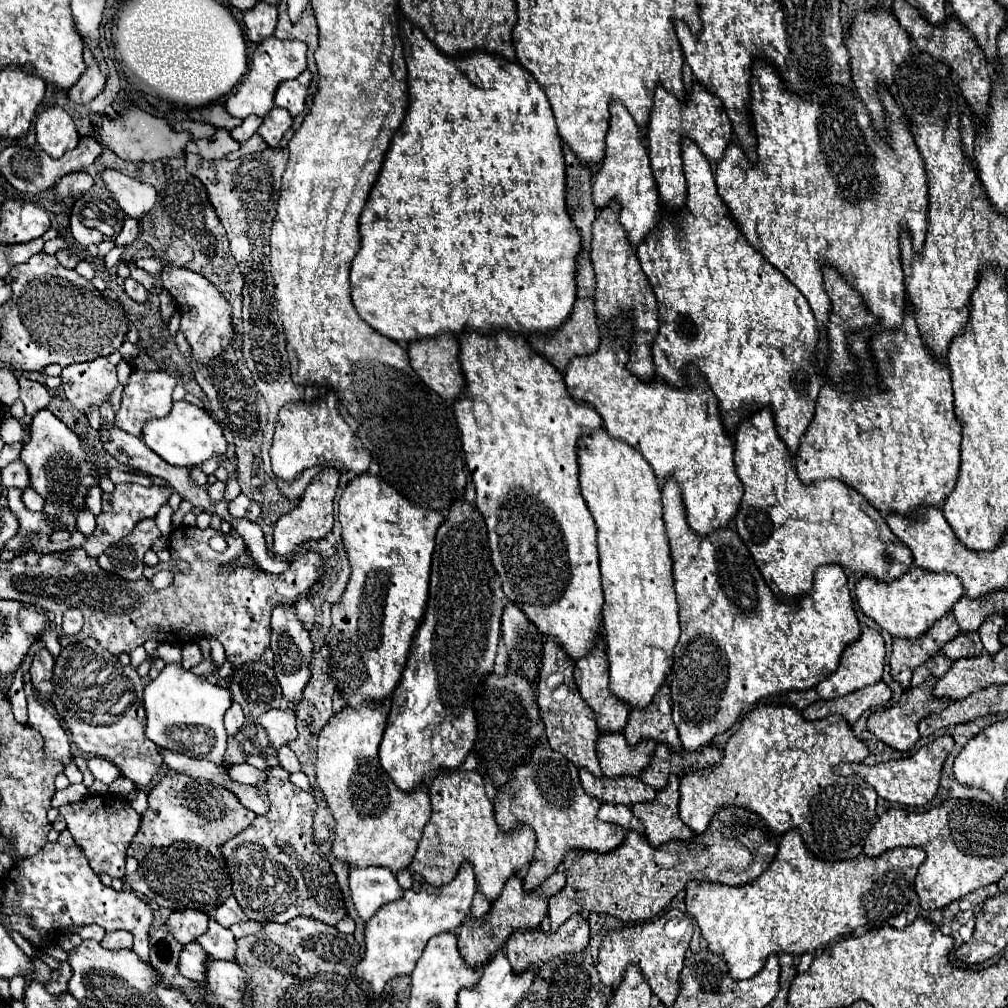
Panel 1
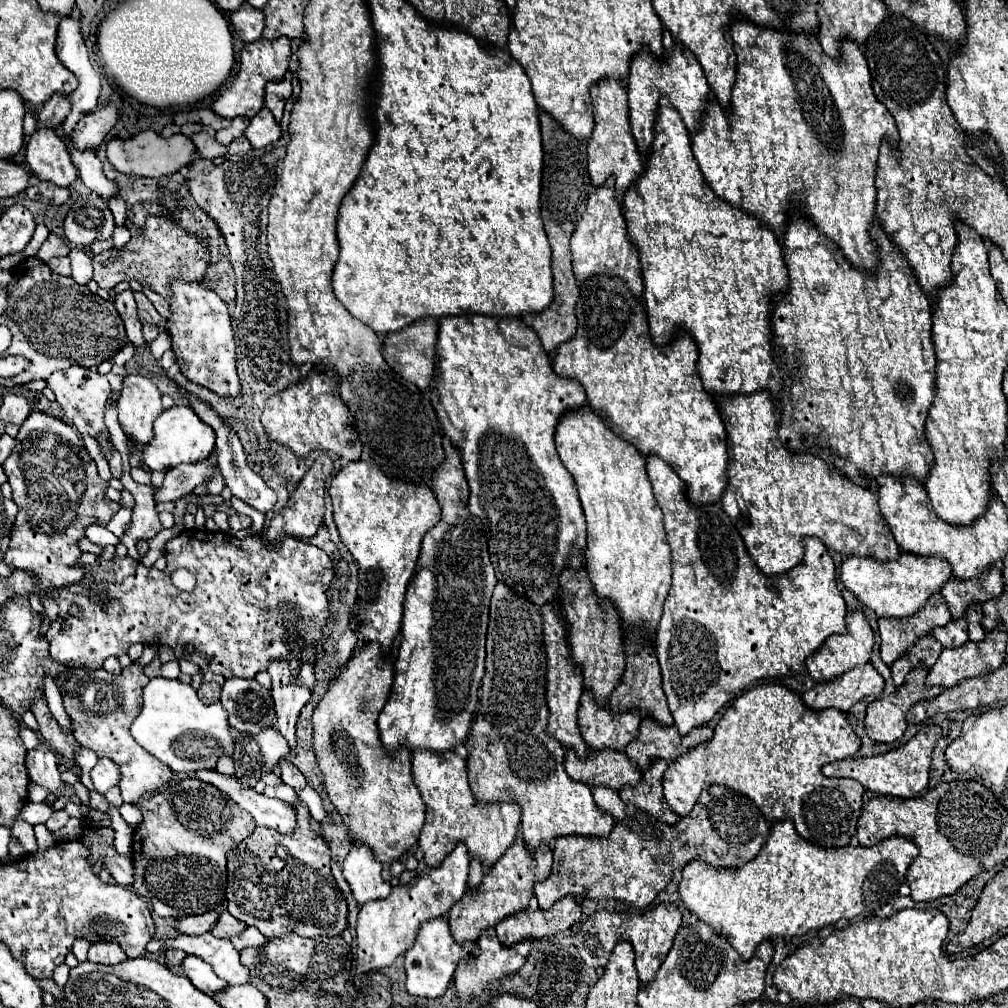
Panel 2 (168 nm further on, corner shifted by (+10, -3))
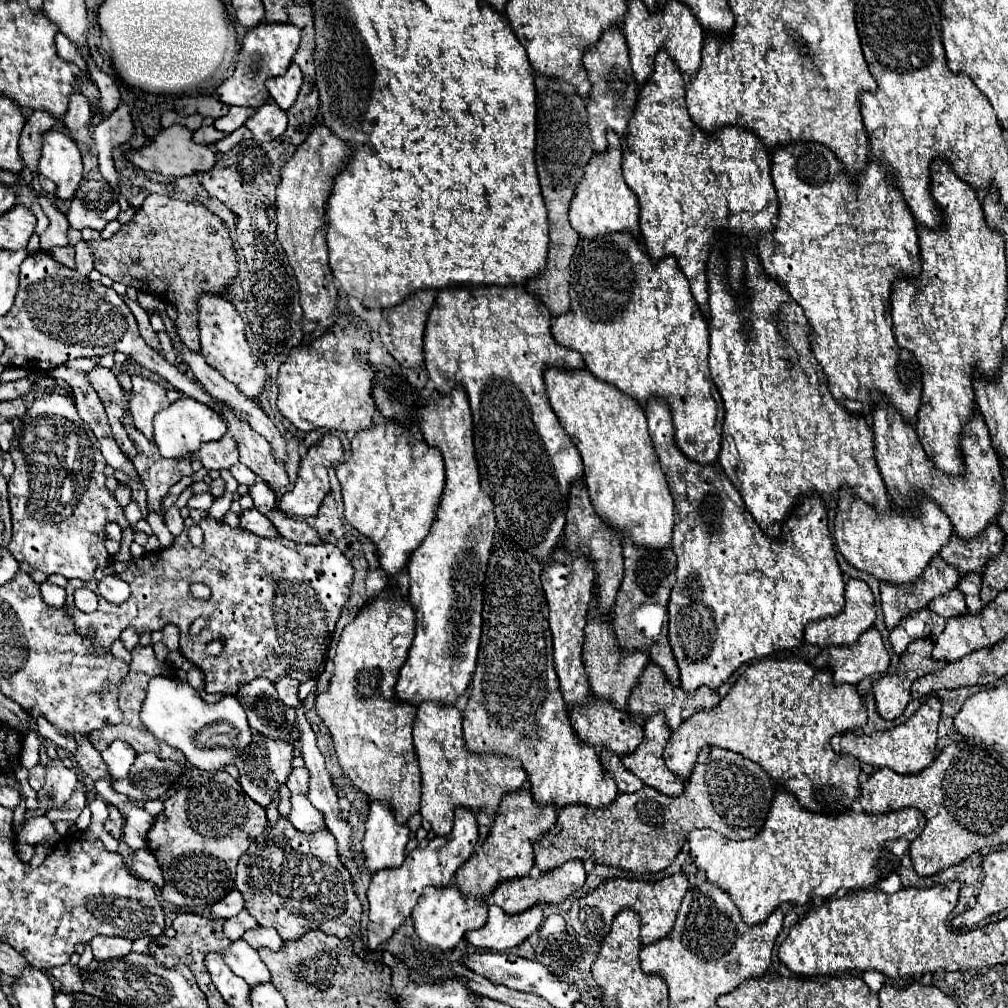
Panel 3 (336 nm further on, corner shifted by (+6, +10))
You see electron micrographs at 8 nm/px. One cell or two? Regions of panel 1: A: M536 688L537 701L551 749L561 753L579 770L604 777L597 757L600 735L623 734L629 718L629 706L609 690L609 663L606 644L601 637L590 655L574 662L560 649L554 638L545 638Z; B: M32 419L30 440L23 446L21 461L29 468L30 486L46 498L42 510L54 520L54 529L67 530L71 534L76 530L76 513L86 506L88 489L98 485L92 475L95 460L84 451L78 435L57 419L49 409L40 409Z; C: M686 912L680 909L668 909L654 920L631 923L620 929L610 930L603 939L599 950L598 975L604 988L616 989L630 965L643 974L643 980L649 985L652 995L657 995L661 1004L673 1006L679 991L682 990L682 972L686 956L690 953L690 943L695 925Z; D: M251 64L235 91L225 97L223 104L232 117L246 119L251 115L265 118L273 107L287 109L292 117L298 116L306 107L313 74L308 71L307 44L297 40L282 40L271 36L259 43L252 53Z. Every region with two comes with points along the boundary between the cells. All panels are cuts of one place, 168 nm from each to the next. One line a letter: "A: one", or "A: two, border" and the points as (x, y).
A: two, border (575, 662), (573, 666), (574, 683), (580, 696), (592, 710), (596, 729), (600, 734)
B: one
C: one
D: two, border (307, 70), (303, 70), (295, 78), (284, 80), (276, 88), (273, 99), (276, 105)

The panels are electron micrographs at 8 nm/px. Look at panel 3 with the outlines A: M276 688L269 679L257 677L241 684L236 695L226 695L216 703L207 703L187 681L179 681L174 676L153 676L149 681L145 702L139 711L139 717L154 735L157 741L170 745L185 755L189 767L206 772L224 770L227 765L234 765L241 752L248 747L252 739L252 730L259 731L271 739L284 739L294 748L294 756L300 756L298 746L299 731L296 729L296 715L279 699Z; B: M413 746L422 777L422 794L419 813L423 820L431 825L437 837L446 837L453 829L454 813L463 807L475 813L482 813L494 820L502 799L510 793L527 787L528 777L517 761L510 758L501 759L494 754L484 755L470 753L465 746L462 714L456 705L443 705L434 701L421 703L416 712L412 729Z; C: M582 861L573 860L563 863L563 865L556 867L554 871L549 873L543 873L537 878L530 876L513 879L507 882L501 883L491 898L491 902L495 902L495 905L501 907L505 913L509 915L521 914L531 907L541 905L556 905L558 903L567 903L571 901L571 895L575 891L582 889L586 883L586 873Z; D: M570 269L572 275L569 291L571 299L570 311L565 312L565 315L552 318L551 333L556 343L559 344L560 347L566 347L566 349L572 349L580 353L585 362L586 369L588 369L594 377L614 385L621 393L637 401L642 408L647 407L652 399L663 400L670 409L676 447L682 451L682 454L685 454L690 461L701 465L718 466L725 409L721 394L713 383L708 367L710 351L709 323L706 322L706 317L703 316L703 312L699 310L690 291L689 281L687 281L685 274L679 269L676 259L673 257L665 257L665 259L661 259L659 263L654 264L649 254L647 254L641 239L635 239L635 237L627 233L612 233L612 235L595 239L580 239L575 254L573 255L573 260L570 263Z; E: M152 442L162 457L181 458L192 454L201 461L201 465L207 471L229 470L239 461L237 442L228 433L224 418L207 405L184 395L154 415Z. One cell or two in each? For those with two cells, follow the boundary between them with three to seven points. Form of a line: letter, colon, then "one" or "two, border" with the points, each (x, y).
A: two, border (235, 695), (244, 711), (247, 724), (252, 729)
B: one
C: one
D: one
E: two, border (227, 433), (217, 440), (203, 442), (191, 453)

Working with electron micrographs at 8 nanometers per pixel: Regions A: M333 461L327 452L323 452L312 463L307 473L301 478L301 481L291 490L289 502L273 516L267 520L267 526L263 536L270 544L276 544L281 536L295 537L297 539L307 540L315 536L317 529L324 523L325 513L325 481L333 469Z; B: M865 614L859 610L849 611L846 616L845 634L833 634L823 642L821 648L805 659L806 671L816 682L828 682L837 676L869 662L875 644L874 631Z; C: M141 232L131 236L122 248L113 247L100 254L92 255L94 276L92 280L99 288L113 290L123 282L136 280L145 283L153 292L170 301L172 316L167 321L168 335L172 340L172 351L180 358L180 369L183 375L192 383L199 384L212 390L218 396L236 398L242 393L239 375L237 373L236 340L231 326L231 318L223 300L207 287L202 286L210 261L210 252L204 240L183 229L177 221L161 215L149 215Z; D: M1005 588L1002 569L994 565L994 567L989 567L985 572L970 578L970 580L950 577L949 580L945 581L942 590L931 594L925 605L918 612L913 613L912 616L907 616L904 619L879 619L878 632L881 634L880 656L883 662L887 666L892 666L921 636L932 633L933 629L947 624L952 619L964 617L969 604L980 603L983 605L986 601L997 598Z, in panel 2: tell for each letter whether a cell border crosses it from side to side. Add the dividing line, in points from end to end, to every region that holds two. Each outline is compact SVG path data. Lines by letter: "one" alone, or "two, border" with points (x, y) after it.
A: one
B: one
C: two, border (199, 283), (179, 279), (174, 280), (170, 284), (172, 298), (169, 300)
D: two, border (940, 592), (939, 594), (945, 600), (952, 618)

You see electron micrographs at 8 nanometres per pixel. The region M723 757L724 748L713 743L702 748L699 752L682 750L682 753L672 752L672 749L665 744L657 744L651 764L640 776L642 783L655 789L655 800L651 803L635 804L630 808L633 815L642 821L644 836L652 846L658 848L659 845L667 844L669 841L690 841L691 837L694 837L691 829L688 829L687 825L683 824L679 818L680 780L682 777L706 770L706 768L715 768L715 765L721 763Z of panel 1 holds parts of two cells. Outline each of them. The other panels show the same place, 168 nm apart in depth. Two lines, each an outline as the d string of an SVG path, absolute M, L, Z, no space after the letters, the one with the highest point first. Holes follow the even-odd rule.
M713 743L702 748L699 752L672 752L665 744L657 744L651 764L640 776L642 783L661 791L669 784L669 778L676 776L679 780L689 774L715 768L724 757L724 748Z
M672 776L665 789L656 791L654 801L635 804L630 808L643 823L645 838L656 848L669 841L690 841L694 837L691 829L679 818L679 788L679 778Z

